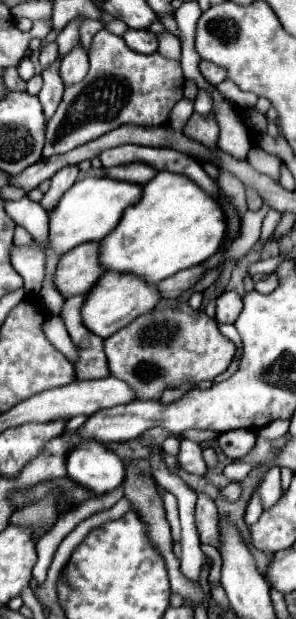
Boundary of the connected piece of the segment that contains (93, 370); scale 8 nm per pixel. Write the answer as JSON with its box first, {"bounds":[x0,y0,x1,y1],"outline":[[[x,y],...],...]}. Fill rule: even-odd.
{"bounds":[62,294,110,380],"outline":[[[84,294],[82,296],[70,296],[64,302],[62,308],[62,318],[68,328],[68,334],[72,342],[80,350],[80,360],[76,364],[76,378],[78,380],[100,380],[110,376],[106,354],[104,354],[104,340],[90,332],[80,316],[80,308],[84,304]]]}

